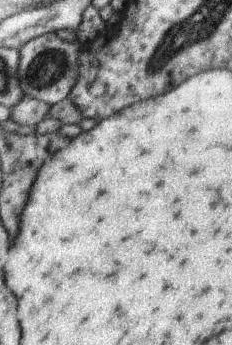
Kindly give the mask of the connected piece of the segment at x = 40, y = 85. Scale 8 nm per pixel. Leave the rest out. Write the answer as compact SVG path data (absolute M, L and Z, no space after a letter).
M56 32L48 33L25 44L21 49L18 76L25 96L56 104L69 98L80 78L79 40L63 40Z

